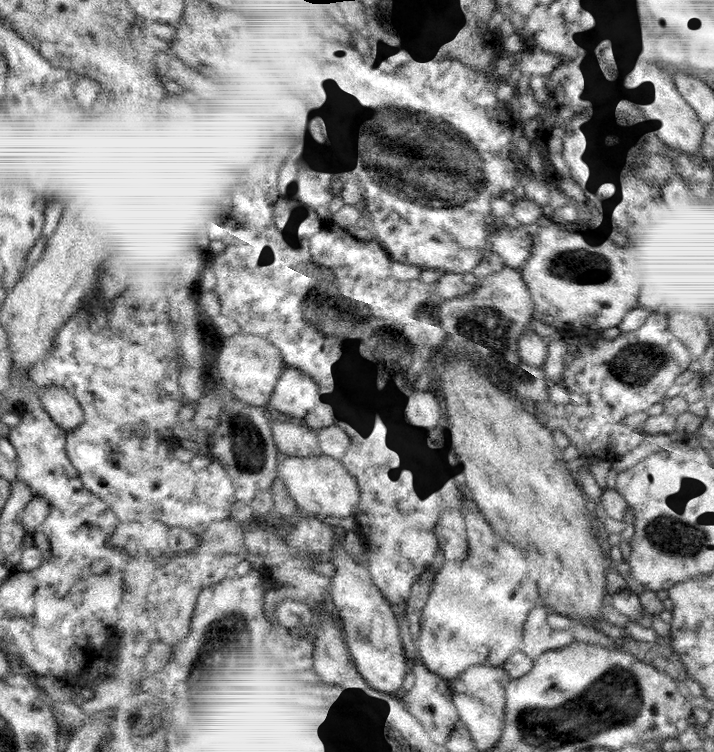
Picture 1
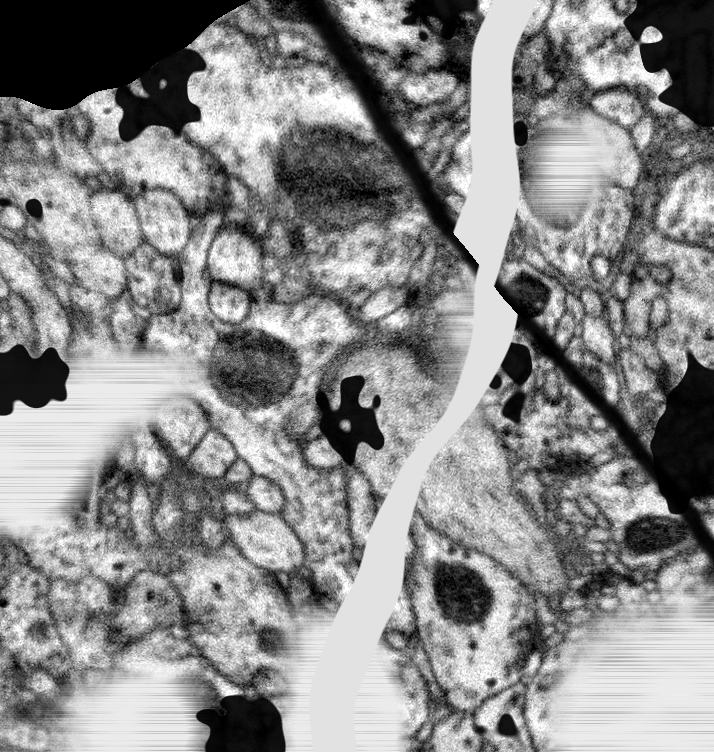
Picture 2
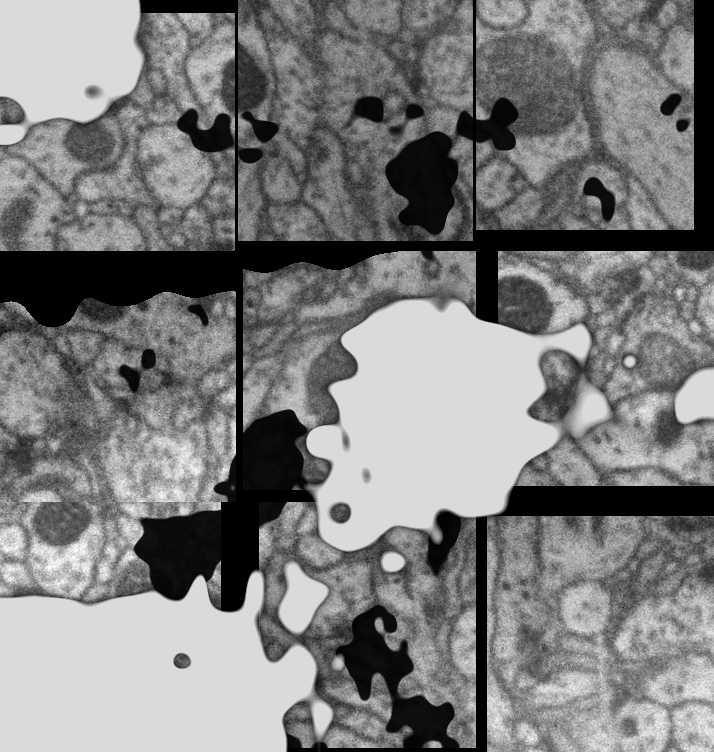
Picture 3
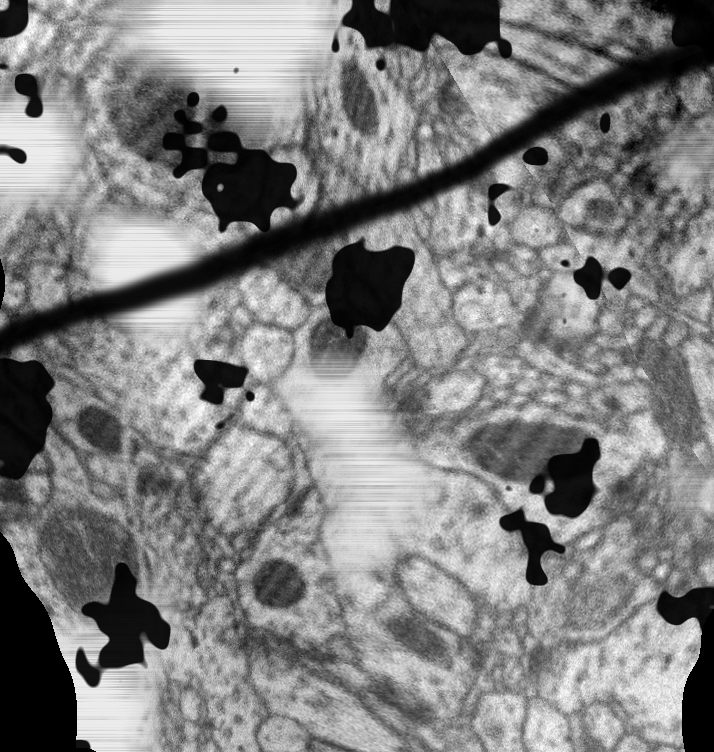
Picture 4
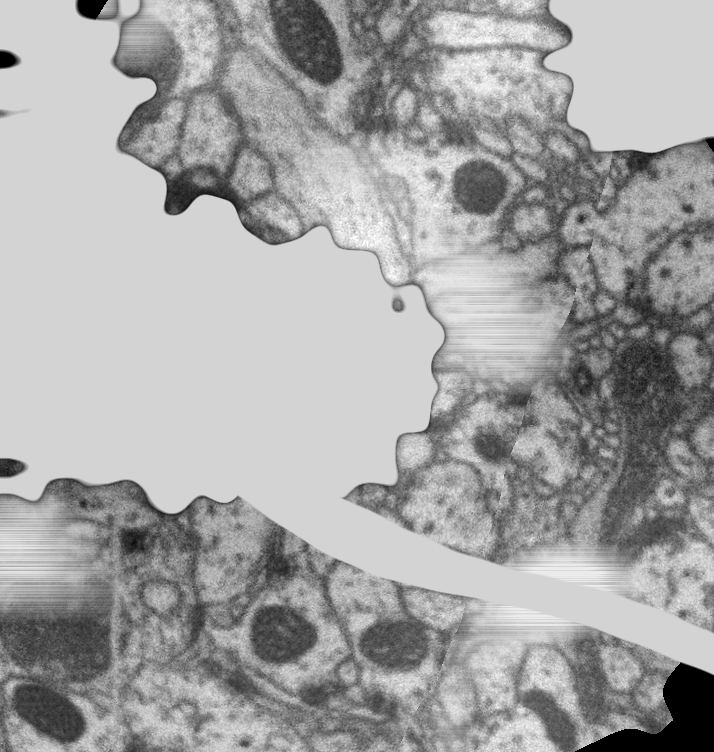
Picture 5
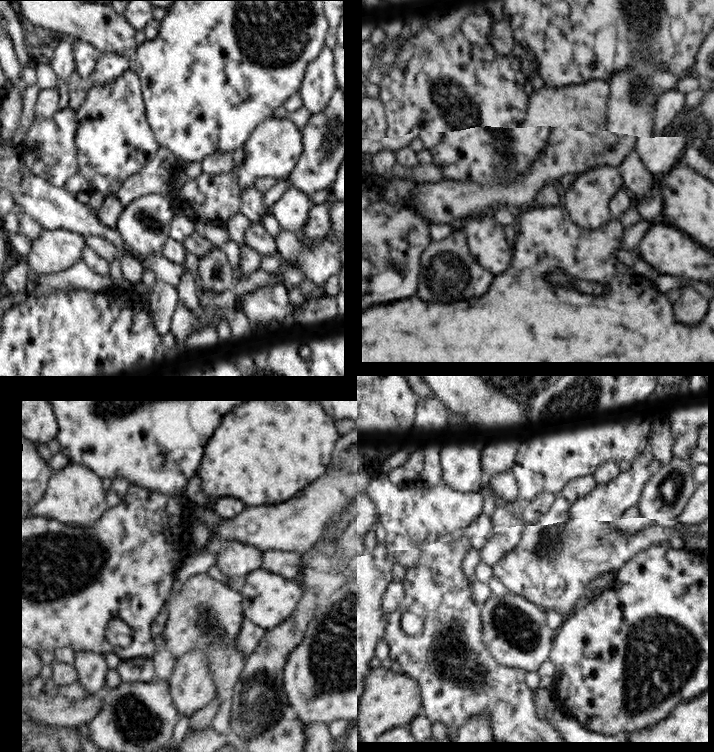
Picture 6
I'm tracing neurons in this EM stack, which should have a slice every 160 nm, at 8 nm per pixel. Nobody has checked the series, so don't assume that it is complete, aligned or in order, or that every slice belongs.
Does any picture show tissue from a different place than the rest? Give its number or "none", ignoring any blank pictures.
6

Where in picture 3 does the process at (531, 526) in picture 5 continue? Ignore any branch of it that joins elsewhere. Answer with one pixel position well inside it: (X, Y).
(660, 353)

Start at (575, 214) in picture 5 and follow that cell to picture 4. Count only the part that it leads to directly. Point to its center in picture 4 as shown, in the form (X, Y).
(591, 207)

